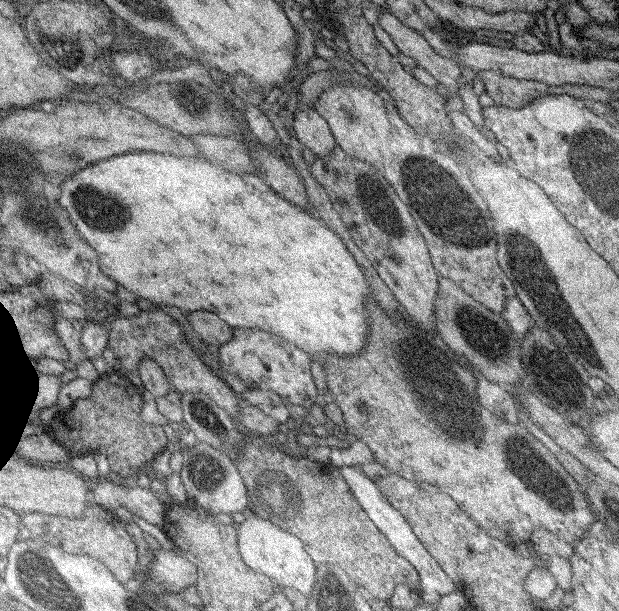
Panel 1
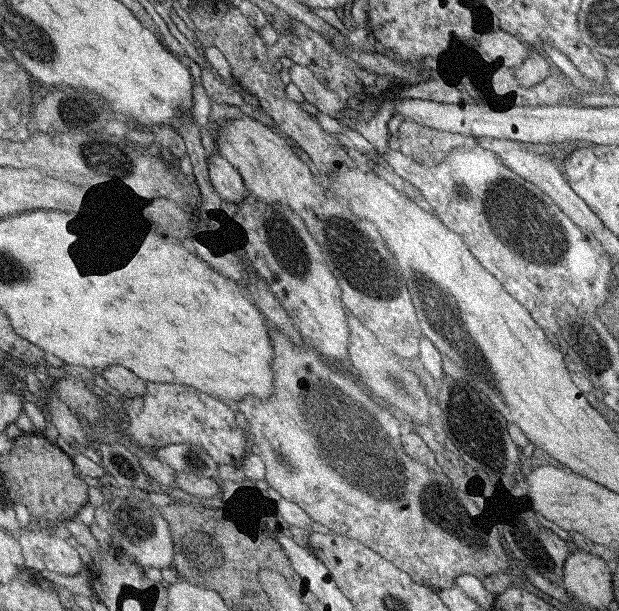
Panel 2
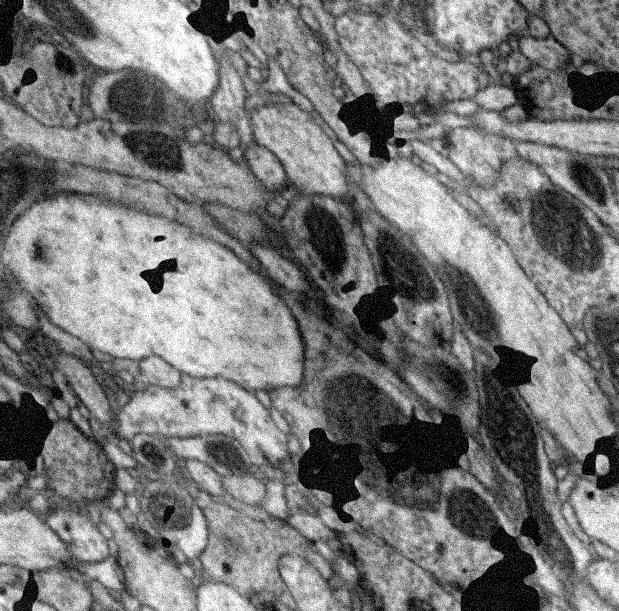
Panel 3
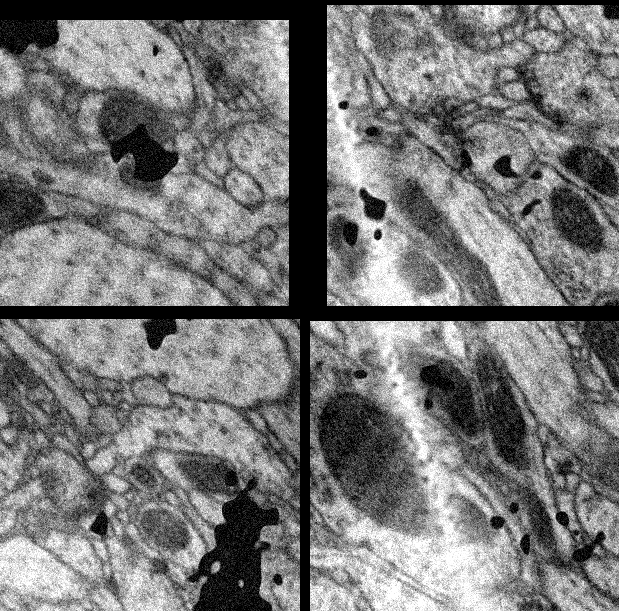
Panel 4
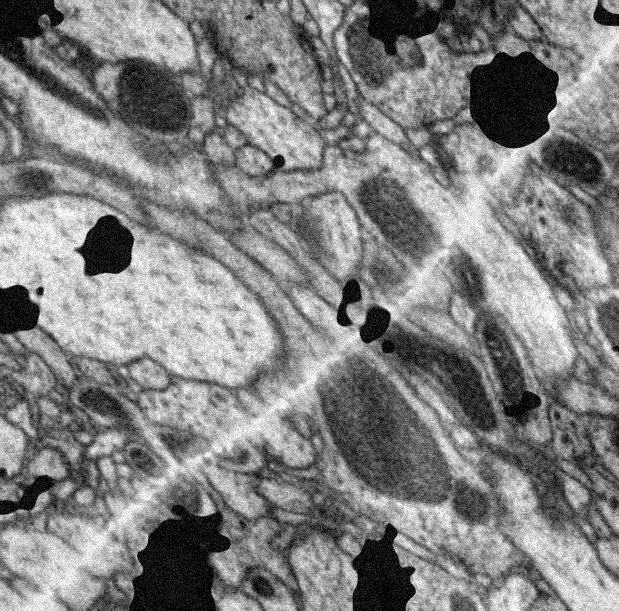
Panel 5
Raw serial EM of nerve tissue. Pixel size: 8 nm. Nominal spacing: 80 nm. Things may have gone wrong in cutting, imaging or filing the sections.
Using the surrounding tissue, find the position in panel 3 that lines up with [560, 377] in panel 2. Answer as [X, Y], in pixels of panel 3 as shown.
[596, 390]

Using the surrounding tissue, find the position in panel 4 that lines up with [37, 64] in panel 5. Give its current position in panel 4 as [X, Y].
[26, 88]

